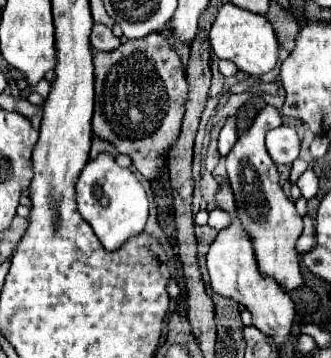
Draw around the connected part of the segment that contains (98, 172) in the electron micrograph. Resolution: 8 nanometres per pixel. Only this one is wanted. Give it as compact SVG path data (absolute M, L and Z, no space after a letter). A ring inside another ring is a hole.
M101 152L85 164L75 182L75 192L79 214L91 224L105 250L117 250L125 240L145 228L149 214L147 194L135 174L129 168L121 168L109 152Z

